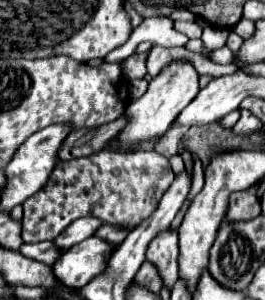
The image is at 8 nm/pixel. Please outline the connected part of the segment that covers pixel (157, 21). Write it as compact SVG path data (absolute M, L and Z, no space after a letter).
M167 16L145 18L137 28L133 28L133 32L125 44L121 44L119 48L115 48L113 52L109 52L105 56L105 62L117 62L117 60L129 58L133 54L135 46L143 40L151 40L159 46L184 46L189 39L185 34L181 34L173 28L173 20Z

